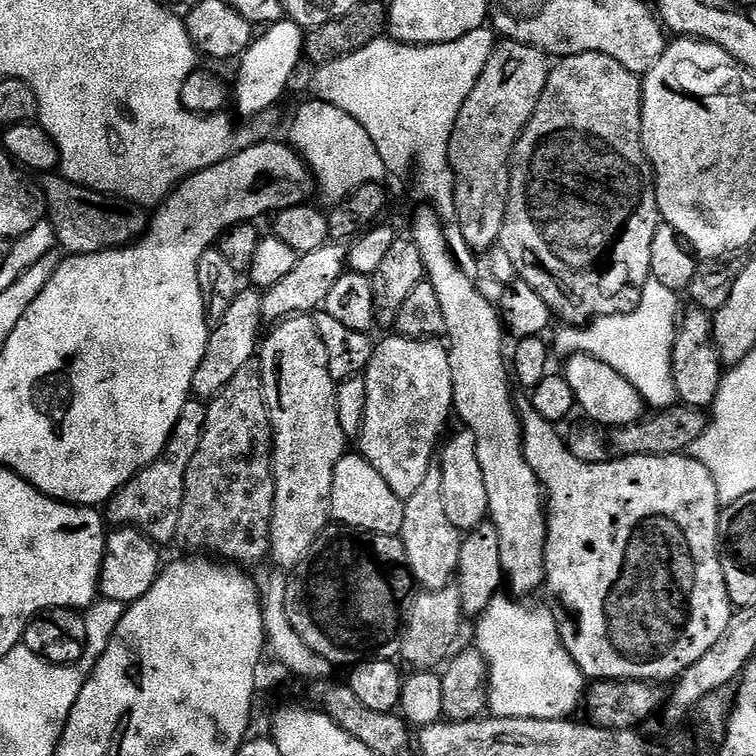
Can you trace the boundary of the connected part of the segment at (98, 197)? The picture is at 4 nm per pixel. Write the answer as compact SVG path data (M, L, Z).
M59 174L45 175L42 187L44 200L48 203L46 220L52 224L57 245L65 253L85 256L107 252L109 248L123 248L139 240L148 231L149 213L128 200L83 188Z

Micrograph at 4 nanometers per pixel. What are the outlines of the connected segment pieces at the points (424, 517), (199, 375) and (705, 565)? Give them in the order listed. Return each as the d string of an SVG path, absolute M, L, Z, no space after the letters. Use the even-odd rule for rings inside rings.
M430 470L426 478L422 478L422 486L418 486L418 490L414 490L414 494L410 494L410 498L404 501L404 517L399 538L406 550L408 570L412 574L413 581L421 589L441 588L455 577L462 533L454 526L454 522L450 522L450 518L446 518L446 510L442 510L442 478L439 471Z
M248 286L241 290L226 310L221 320L215 321L208 333L206 354L202 354L202 362L198 362L198 370L194 370L191 395L201 402L210 402L242 370L242 366L253 363L262 340L260 327L265 323L262 318L262 295L255 287Z
M531 410L522 416L524 457L530 462L530 470L540 479L540 487L546 497L546 523L548 533L544 546L544 574L546 589L556 599L554 608L557 630L570 658L579 666L585 677L601 680L648 680L653 682L673 681L679 678L694 662L698 662L729 624L734 611L730 594L726 590L726 578L722 574L720 561L720 539L718 522L722 507L718 490L710 470L702 466L693 456L677 454L669 456L623 456L609 458L603 464L591 464L574 458L568 449L565 437L556 436L557 425L550 423L542 414Z

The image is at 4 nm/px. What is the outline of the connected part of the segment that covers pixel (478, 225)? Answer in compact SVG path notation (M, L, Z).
M505 39L497 43L454 122L453 134L449 140L449 162L456 175L456 222L460 224L464 239L476 254L487 253L500 243L510 190L512 151L516 148L516 139L524 133L525 126L538 106L538 98L542 98L542 90L546 90L549 71L549 57L536 48L520 44L517 40Z

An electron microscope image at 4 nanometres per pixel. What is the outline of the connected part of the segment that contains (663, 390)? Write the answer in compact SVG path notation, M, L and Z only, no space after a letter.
M650 278L634 311L617 316L600 316L589 324L561 327L556 344L554 340L555 351L557 348L564 358L575 356L578 352L598 358L629 380L640 391L640 397L649 409L669 408L678 400L672 376L672 351L678 335L678 321L682 316L680 299L677 292Z

